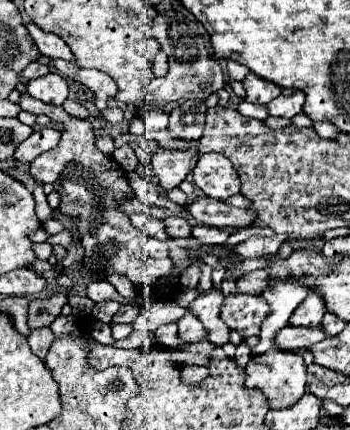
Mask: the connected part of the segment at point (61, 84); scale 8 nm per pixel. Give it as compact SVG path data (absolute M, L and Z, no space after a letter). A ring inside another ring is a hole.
M49 73L45 77L31 79L27 83L27 91L31 97L35 97L43 103L49 103L49 105L63 105L63 101L69 95L67 81L59 73Z

